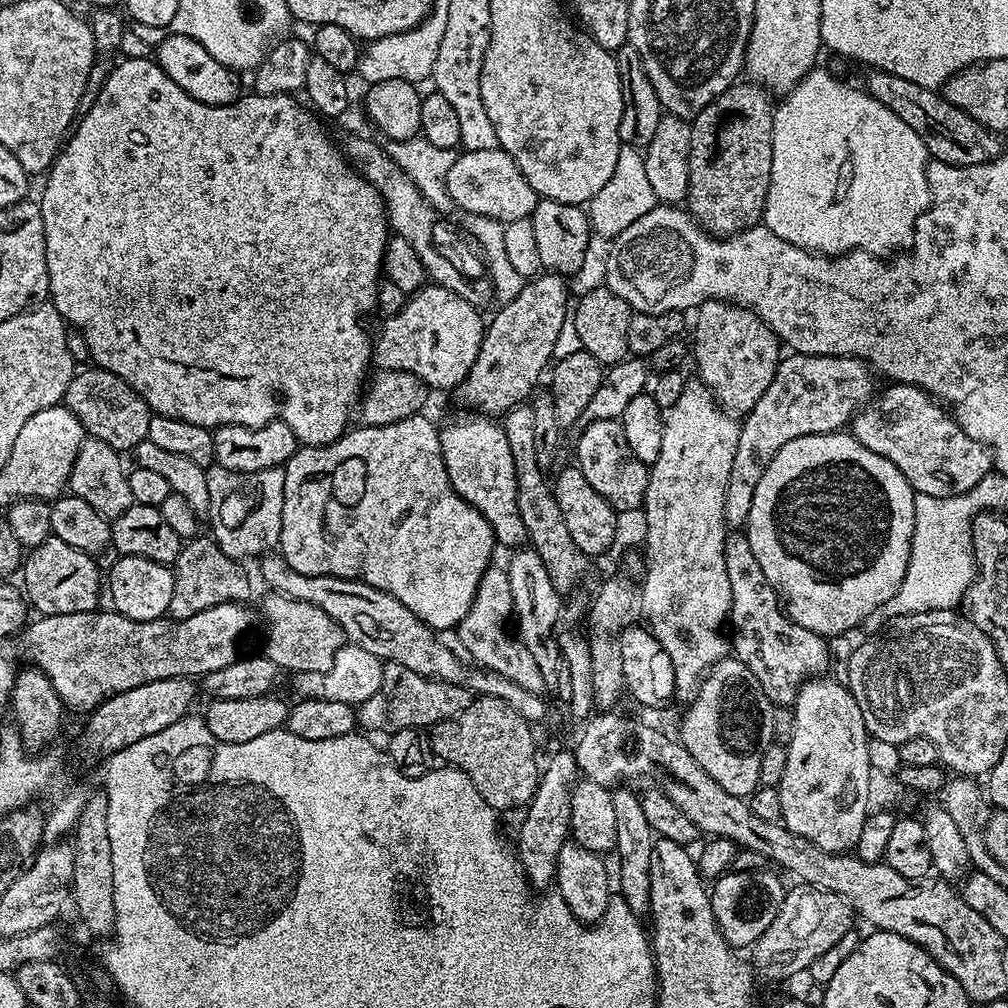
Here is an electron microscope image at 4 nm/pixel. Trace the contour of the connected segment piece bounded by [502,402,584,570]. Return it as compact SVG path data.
M527 403L517 404L505 412L502 427L506 434L506 442L510 442L510 454L514 454L514 470L518 486L518 510L522 514L522 522L528 531L527 543L537 552L546 568L564 568L578 570L584 556L578 546L574 546L574 538L570 538L570 530L566 530L566 522L562 519L562 510L558 510L556 493L553 485L546 481L546 474L538 468L537 455L534 452L534 410Z

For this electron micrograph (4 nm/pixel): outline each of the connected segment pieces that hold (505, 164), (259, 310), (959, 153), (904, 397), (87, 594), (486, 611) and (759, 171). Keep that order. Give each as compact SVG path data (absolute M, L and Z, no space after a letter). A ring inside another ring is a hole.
M501 147L461 151L450 168L447 187L450 200L466 213L500 220L504 225L518 222L518 218L531 217L538 199L534 186L530 186L522 170L518 170L514 158L510 158L510 154L506 154Z
M132 56L124 60L104 80L100 93L92 100L92 105L79 117L78 123L71 129L70 135L65 139L61 149L56 153L56 160L46 173L48 181L44 184L44 193L38 197L44 233L46 234L46 266L50 274L50 286L48 294L50 302L58 310L58 314L64 316L65 321L75 331L82 334L82 338L88 347L91 363L97 368L105 368L107 372L118 374L148 403L157 416L169 416L170 418L182 418L182 422L194 422L194 426L218 429L227 424L234 426L250 426L257 428L271 420L281 420L294 430L297 441L301 445L329 444L349 431L348 419L353 419L354 409L366 387L366 377L369 375L368 364L373 363L370 332L364 329L364 315L371 308L377 307L376 292L382 283L384 271L384 251L390 239L390 225L388 213L384 207L384 199L379 190L370 182L366 182L352 169L352 165L344 158L343 151L328 137L328 132L323 128L321 117L315 111L309 110L303 103L296 101L295 95L274 94L273 96L257 96L255 94L241 95L233 104L227 104L221 108L215 108L209 104L198 102L186 90L182 90L160 69L155 59L144 56Z
M872 70L867 74L869 76L865 78L863 87L868 95L875 98L882 108L890 109L907 128L918 134L929 157L954 166L978 166L1002 155L1001 137L951 104L937 89L923 88L889 72Z
M892 382L887 387L853 416L850 434L858 443L894 462L917 494L961 496L989 479L988 471L994 468L991 451L974 442L945 405L913 384Z
M49 536L46 542L27 553L22 564L22 588L27 603L33 609L36 607L40 616L97 611L100 596L102 600L102 572L96 569L96 564L97 561L82 550L74 550L74 546L66 546L57 536Z
M491 567L480 581L484 584L484 596L475 592L474 602L466 618L458 625L460 644L479 667L484 667L506 676L518 686L535 693L543 693L546 680L542 674L541 661L517 640L512 629L514 616L511 588L507 573L500 567ZM542 669L542 670L541 670Z
M756 82L748 83L752 84L736 84L733 88L725 87L722 94L717 96L713 103L708 104L697 116L691 117L690 120L692 133L690 134L690 150L688 151L688 199L686 208L687 211L692 213L692 218L700 223L705 232L721 238L736 236L740 232L746 231L747 228L755 228L761 223L764 214L764 199L768 196L768 187L772 185L772 117L774 115L774 104L768 101L769 89L767 87ZM723 112L736 113L729 120L720 120L720 115Z

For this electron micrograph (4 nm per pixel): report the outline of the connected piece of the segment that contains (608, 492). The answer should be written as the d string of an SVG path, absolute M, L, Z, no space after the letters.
M619 419L596 420L583 425L584 433L576 442L576 460L580 472L586 474L586 482L606 498L608 505L618 514L632 512L641 507L648 485L649 465L634 458L634 450L626 446L626 434Z

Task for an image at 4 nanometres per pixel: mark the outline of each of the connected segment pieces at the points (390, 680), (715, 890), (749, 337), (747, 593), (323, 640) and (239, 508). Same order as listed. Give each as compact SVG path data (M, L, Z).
M388 662L384 666L382 684L371 698L366 698L366 702L356 708L356 718L359 727L368 734L391 734L407 727L428 730L432 725L446 718L454 718L462 710L466 710L473 699L474 693L468 688L445 680L432 680L429 676L414 674L414 670L406 670L406 666Z
M729 870L711 885L712 909L726 942L737 950L751 949L758 938L774 922L780 903L784 901L786 885L772 872L736 872Z
M708 300L695 309L696 316L696 348L694 344L694 360L696 356L696 372L699 383L705 384L716 398L716 403L725 412L743 418L748 411L766 394L766 386L774 378L776 368L782 359L780 339L748 308L739 307L727 300Z
M729 535L724 542L726 558L726 578L730 578L730 594L732 595L732 611L730 613L730 648L735 659L744 663L758 678L758 687L770 698L773 705L795 705L800 687L813 678L825 675L828 668L828 644L825 637L814 630L806 630L806 626L798 626L782 611L782 601L776 591L766 582L766 574L762 574L762 566L758 566L758 558L754 558L754 550L750 550L747 535Z
M269 591L267 595L264 600L264 620L268 623L268 641L262 648L263 655L288 674L330 670L334 654L338 654L346 642L342 626L338 626L338 622L334 622L326 610L318 610L318 606L310 602L295 600L280 592Z
M213 466L206 471L206 490L210 490L210 506L207 514L207 519L212 520L210 536L225 554L234 560L244 562L247 561L247 556L259 557L279 545L282 502L286 490L283 468L242 474Z

